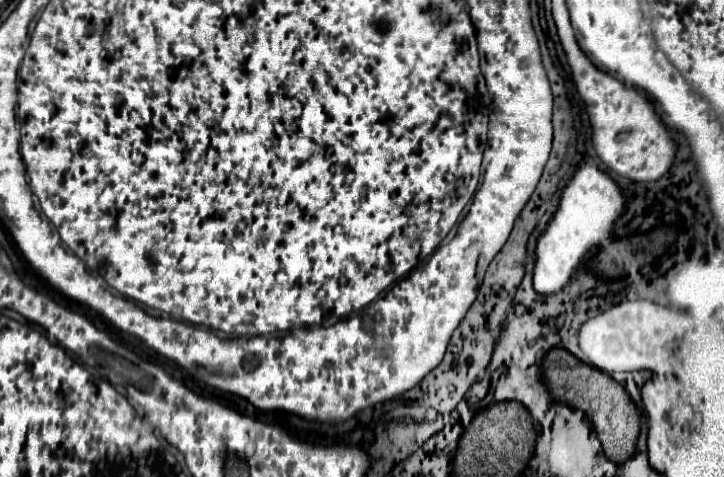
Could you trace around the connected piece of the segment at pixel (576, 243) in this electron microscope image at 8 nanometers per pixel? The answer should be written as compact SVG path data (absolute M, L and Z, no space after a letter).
M583 164L563 190L559 208L537 242L537 264L533 274L535 290L543 296L553 296L561 292L575 276L585 254L599 246L601 240L613 232L613 226L623 212L625 196L617 182L603 170Z

